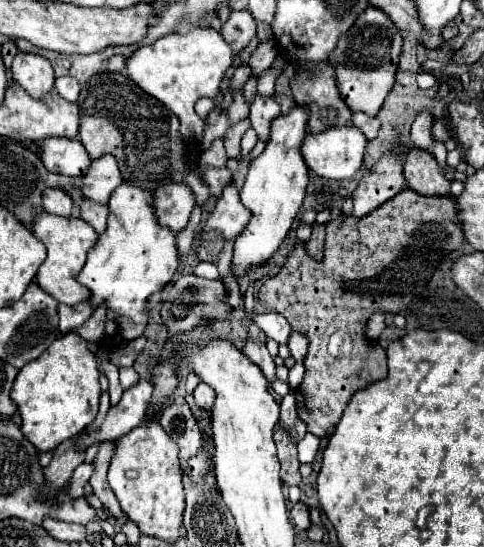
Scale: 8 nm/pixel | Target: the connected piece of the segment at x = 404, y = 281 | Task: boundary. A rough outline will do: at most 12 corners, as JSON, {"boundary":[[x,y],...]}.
{"boundary":[[403,189],[295,241],[259,303],[309,339],[295,389],[329,437],[387,377],[365,335],[465,241],[453,197]]}

